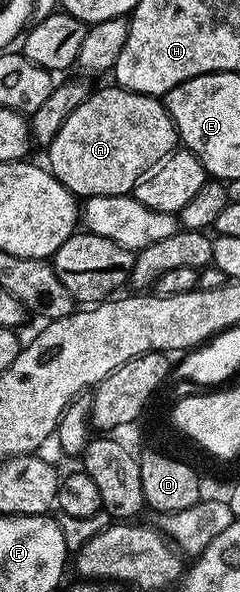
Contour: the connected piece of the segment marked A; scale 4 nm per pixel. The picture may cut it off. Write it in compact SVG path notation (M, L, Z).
M109 85L104 87L101 91L93 90L86 101L82 101L82 105L78 105L78 109L74 109L74 113L70 113L70 117L66 117L66 121L58 129L58 133L54 137L54 141L46 149L48 155L48 162L46 167L51 171L54 178L56 178L62 185L66 185L66 189L70 189L73 195L77 197L87 197L90 195L126 195L135 188L136 184L141 179L145 178L157 165L164 162L173 151L177 150L178 136L176 133L176 126L170 117L168 108L164 106L163 102L157 96L143 95L142 93L134 93L128 91L124 87Z

